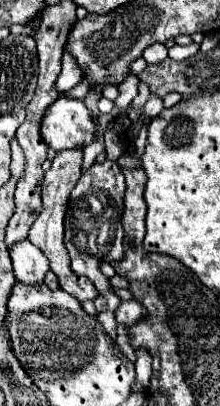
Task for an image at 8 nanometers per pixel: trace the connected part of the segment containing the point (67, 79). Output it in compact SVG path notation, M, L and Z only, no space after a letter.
M64 50L64 54L62 54L62 72L56 80L56 90L66 92L68 88L74 88L80 80L82 80L82 70L80 70L78 62L70 56L68 50Z

